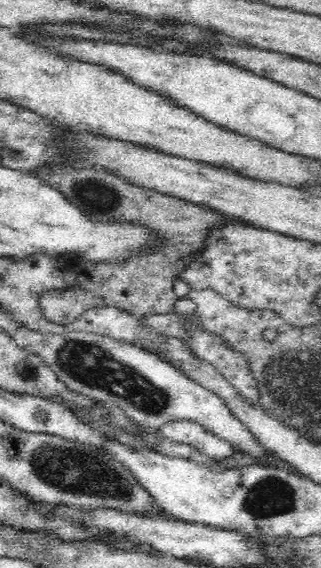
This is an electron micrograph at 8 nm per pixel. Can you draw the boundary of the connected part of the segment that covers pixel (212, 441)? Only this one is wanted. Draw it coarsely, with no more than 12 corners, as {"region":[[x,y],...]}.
{"region":[[191,421],[167,423],[157,436],[190,445],[203,457],[227,459],[233,449]]}

